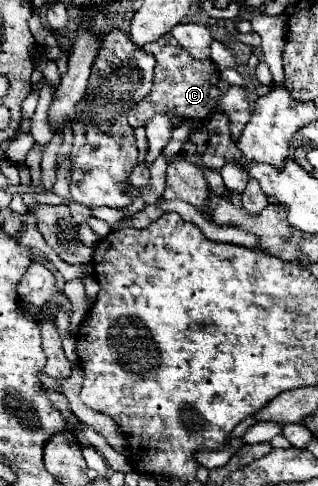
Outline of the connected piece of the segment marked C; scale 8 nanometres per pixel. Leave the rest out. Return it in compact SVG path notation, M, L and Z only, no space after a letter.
M172 34L162 36L158 42L150 42L144 46L146 52L150 52L156 58L156 68L154 68L154 86L150 96L154 100L140 100L130 112L128 112L128 124L132 128L146 128L148 120L156 114L168 114L172 116L172 128L178 128L184 122L196 120L204 122L210 120L216 112L226 114L230 120L230 136L236 142L244 130L244 126L250 120L250 104L246 90L240 86L230 86L226 92L218 88L220 80L220 70L212 60L196 60L192 58L176 40Z

